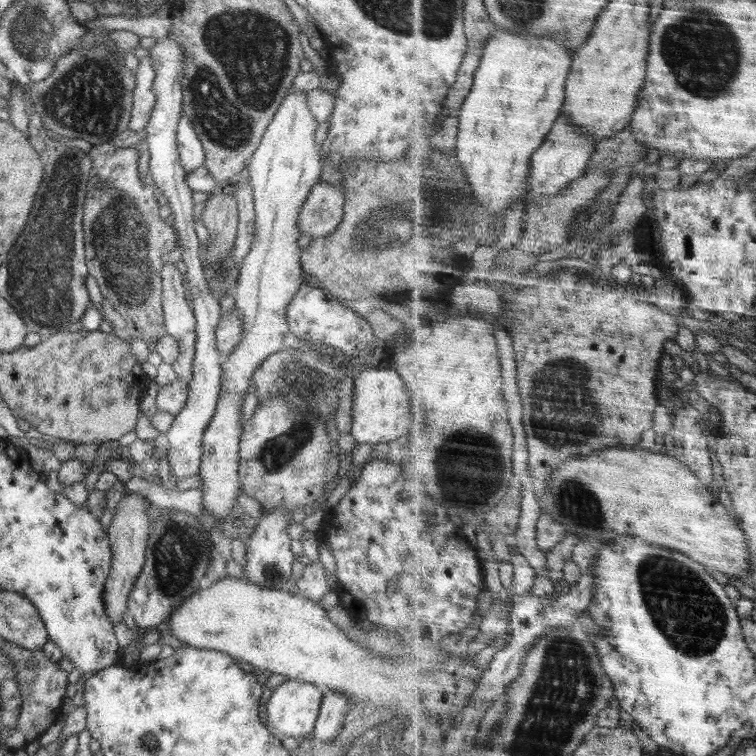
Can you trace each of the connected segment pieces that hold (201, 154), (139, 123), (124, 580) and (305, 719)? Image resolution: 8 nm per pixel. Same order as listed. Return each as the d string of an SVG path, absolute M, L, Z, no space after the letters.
M186 116L180 117L176 129L176 142L180 164L187 174L195 168L202 167L205 159L205 150L192 126L191 120Z
M150 58L140 59L138 70L135 74L137 82L133 91L133 107L128 129L140 132L146 128L150 120L150 113L156 102L154 94L155 66Z
M126 494L120 498L117 503L119 505L116 506L116 513L113 515L110 527L107 531L112 556L110 572L108 578L106 579L106 582L104 583L102 598L104 601L106 614L108 615L108 618L111 620L112 624L124 622L122 619L122 614L127 612L128 594L130 594L130 591L134 586L133 582L136 580L136 578L138 578L138 575L140 572L142 572L142 568L145 564L145 550L152 520L147 513L147 504L143 498L145 498L145 496L141 494Z
M286 679L272 690L267 719L286 736L312 734L322 704L321 688L296 679Z

